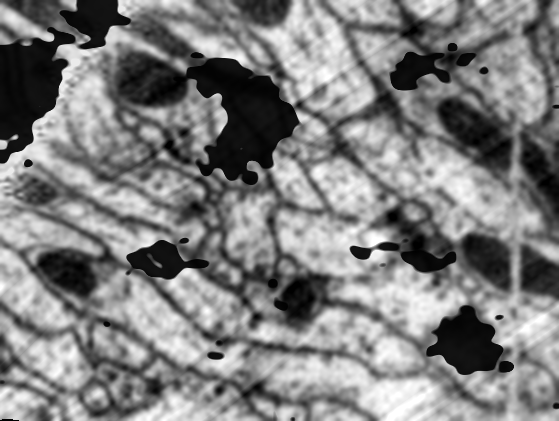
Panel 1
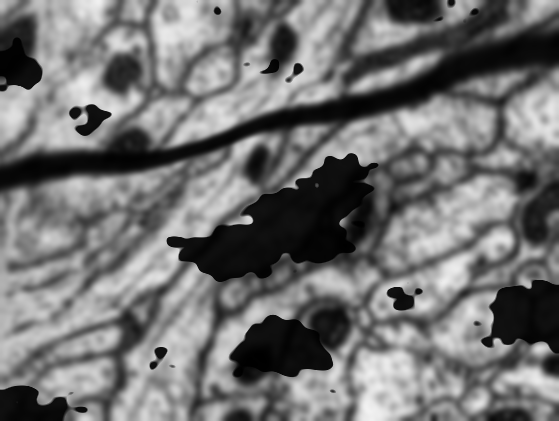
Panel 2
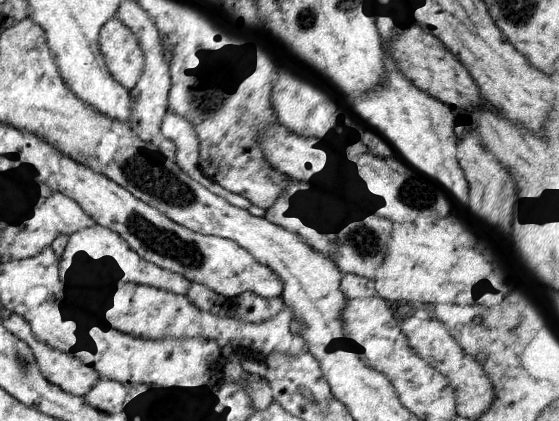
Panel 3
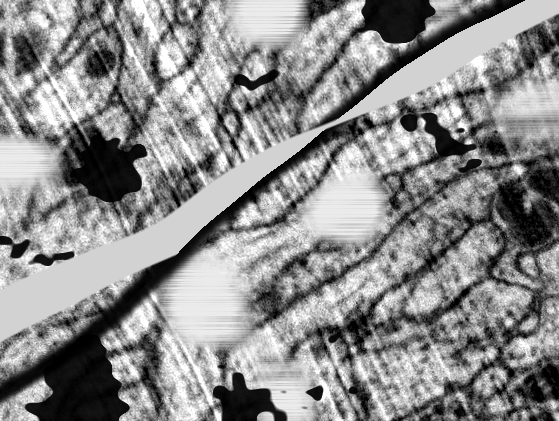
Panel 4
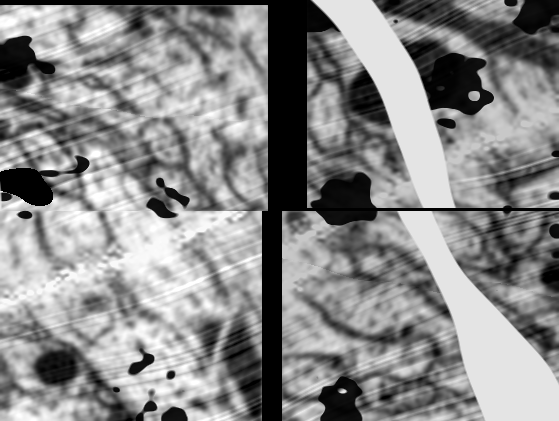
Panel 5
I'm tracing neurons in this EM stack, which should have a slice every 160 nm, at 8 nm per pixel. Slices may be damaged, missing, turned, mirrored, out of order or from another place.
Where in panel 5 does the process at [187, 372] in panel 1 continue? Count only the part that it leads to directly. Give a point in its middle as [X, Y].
[451, 375]

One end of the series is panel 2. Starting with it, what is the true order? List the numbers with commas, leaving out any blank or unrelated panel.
2, 4, 3, 5, 1

